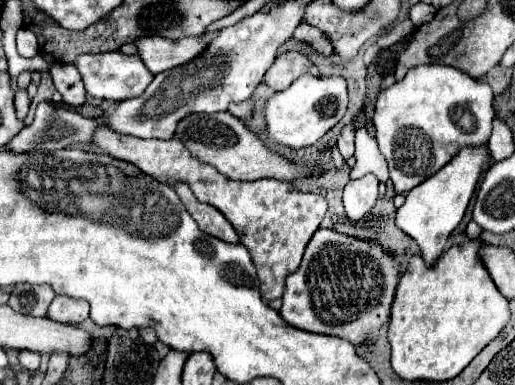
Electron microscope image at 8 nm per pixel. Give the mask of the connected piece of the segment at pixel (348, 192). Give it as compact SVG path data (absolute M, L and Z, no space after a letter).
M367 174L359 180L349 180L345 190L343 190L343 204L345 212L351 220L361 220L363 216L369 214L373 208L379 192L377 192L377 178L373 174Z

